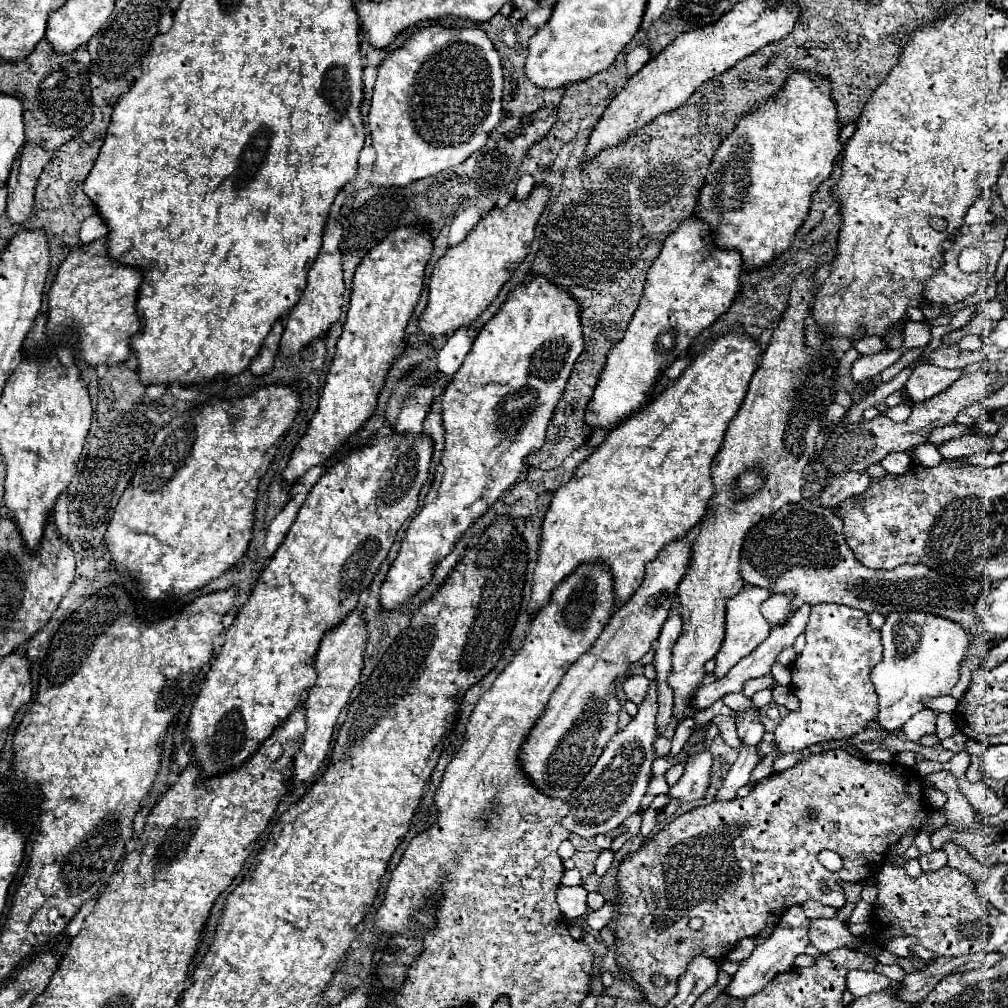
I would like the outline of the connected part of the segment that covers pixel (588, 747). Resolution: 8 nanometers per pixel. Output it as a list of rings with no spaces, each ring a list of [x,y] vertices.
[[[686,536],[668,542],[668,546],[648,562],[644,582],[636,594],[612,614],[592,648],[568,668],[560,686],[554,690],[548,710],[544,710],[540,722],[536,722],[532,734],[528,734],[528,744],[524,742],[524,750],[520,750],[520,766],[542,794],[566,800],[596,764],[606,742],[618,732],[616,724],[622,706],[616,696],[616,686],[622,676],[628,676],[630,664],[640,660],[660,636],[660,626],[670,614],[678,584],[688,572],[690,556],[692,544]]]

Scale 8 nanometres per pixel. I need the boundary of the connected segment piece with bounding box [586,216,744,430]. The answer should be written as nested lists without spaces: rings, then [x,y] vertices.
[[[690,216],[680,222],[650,266],[648,286],[644,286],[644,296],[624,338],[608,352],[608,362],[586,408],[590,428],[614,426],[622,416],[630,416],[646,406],[646,392],[656,382],[656,376],[678,356],[684,356],[690,342],[730,308],[740,288],[742,268],[740,252],[718,248],[704,220]]]

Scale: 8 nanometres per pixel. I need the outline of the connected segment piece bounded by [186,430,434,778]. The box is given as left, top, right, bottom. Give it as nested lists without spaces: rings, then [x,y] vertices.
[[[392,430],[390,434],[386,436],[372,436],[370,438],[370,444],[368,446],[362,446],[358,450],[352,450],[348,456],[344,456],[340,462],[336,462],[332,468],[328,468],[328,472],[314,484],[314,488],[310,490],[308,498],[304,500],[290,532],[286,534],[286,538],[282,540],[282,544],[278,546],[272,562],[268,564],[268,568],[260,574],[258,578],[258,584],[254,586],[250,598],[246,600],[246,604],[238,610],[238,616],[236,620],[232,622],[232,626],[228,628],[226,632],[226,642],[224,646],[220,648],[220,654],[212,660],[212,668],[210,672],[206,674],[204,678],[204,684],[202,684],[202,690],[192,706],[192,714],[190,714],[190,720],[188,720],[188,728],[186,728],[186,738],[194,744],[194,762],[202,768],[202,778],[210,778],[210,776],[216,776],[220,772],[228,772],[240,764],[244,764],[254,752],[256,748],[272,734],[274,728],[278,728],[286,718],[288,714],[300,706],[300,696],[304,690],[308,690],[310,686],[314,686],[316,682],[316,670],[312,670],[312,658],[316,658],[316,650],[320,646],[322,636],[328,628],[340,624],[356,606],[358,606],[358,600],[360,600],[360,594],[364,588],[370,586],[372,578],[374,578],[374,572],[378,570],[378,566],[382,564],[382,560],[386,558],[390,546],[392,546],[392,540],[396,538],[396,532],[400,530],[400,526],[404,524],[404,520],[408,516],[414,514],[414,510],[418,508],[418,494],[420,494],[420,488],[424,486],[424,482],[428,480],[428,472],[430,472],[430,462],[432,462],[432,454],[434,454],[434,442],[430,440],[428,434],[408,434],[408,432],[398,432],[398,430]]]

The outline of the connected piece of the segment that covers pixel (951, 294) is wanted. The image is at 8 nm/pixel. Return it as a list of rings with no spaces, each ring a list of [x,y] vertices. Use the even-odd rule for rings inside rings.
[[[970,226],[968,228],[968,232],[964,232],[964,234],[970,234],[970,236],[958,236],[956,240],[958,242],[952,242],[952,246],[950,246],[950,250],[946,250],[944,252],[944,264],[942,264],[942,268],[938,270],[938,274],[936,276],[932,276],[928,282],[926,282],[926,286],[924,286],[924,300],[926,302],[930,302],[930,304],[960,304],[960,302],[964,302],[968,296],[972,296],[974,292],[978,292],[982,286],[984,286],[984,274],[982,272],[974,272],[974,274],[966,274],[966,272],[962,272],[960,268],[958,268],[958,262],[956,262],[956,258],[958,258],[958,254],[960,254],[960,250],[964,248],[964,246],[984,246],[984,226]]]

